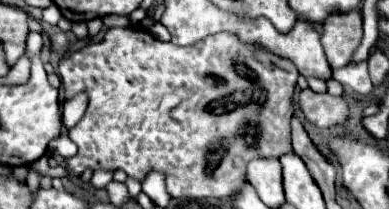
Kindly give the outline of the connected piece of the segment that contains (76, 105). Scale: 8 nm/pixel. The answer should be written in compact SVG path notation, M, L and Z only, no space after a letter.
M77 95L69 101L65 101L65 105L63 105L63 125L67 129L77 125L79 119L85 115L85 109L87 109L87 97L85 95Z

